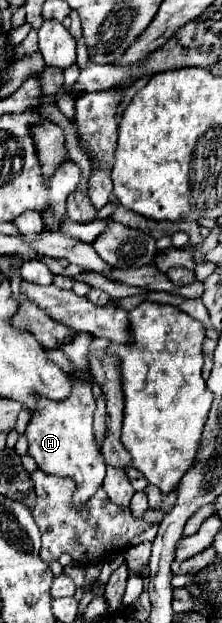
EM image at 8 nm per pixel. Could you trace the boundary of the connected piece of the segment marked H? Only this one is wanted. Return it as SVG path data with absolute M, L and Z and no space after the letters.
M73 378L73 392L63 402L53 402L47 398L39 400L39 408L31 412L31 422L27 426L29 454L35 458L37 466L49 474L71 478L77 486L73 494L73 508L85 506L105 478L105 458L95 440L93 432L93 414L95 414L95 398L91 392L91 382Z

